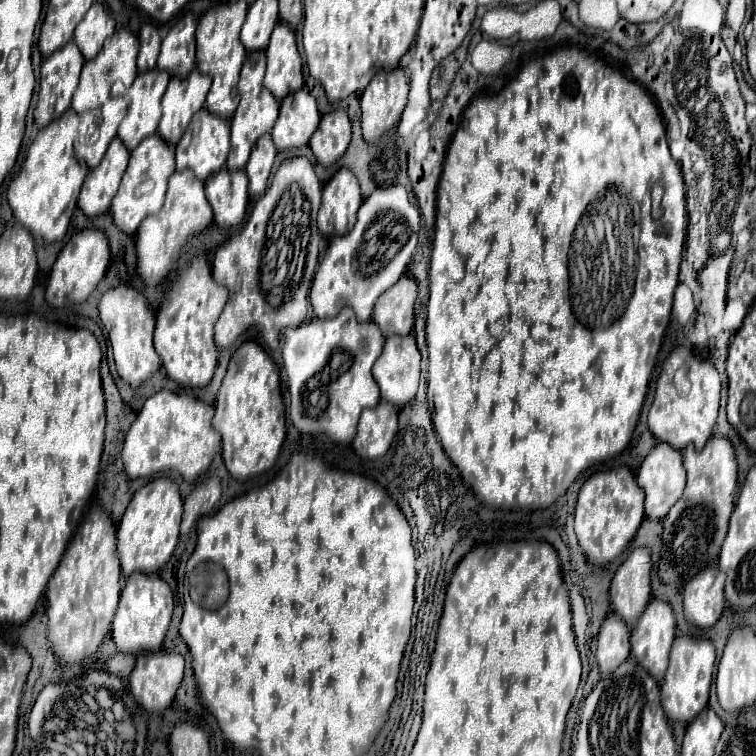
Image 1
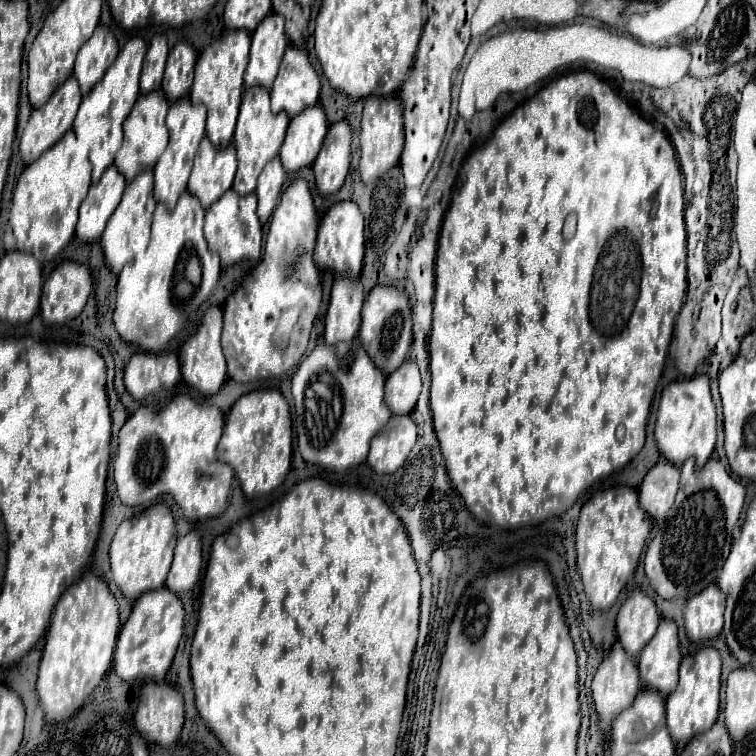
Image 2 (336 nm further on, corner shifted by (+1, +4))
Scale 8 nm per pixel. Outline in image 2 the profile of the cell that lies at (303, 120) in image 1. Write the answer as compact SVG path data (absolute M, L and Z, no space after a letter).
M315 105L313 109L305 109L305 113L299 113L291 119L285 145L279 153L279 159L287 173L297 173L299 169L313 165L327 129L329 123L325 111L319 105Z

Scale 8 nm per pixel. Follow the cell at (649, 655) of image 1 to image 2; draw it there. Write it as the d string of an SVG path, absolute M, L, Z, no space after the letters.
M661 619L657 637L653 637L653 641L649 641L649 645L641 651L639 677L647 689L655 689L667 697L677 687L679 663L681 651L677 625L673 619Z

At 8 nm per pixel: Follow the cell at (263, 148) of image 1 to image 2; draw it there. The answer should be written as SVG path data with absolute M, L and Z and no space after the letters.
M275 157L273 161L269 161L269 165L265 165L265 169L261 171L259 183L257 183L257 197L259 197L259 207L257 207L257 215L261 219L261 223L267 223L269 217L273 215L273 209L279 203L281 191L283 191L283 183L287 181L285 169L279 161L279 157Z

